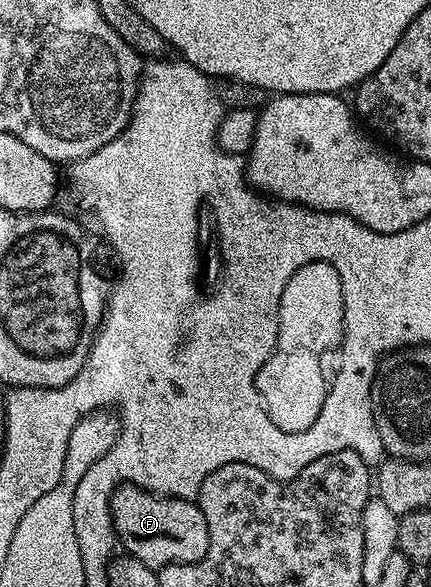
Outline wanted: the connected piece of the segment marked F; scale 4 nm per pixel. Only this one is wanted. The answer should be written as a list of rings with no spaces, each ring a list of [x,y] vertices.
[[[119,484],[110,495],[110,517],[127,554],[155,571],[165,565],[194,565],[204,559],[210,536],[197,500],[152,493],[138,485]]]

